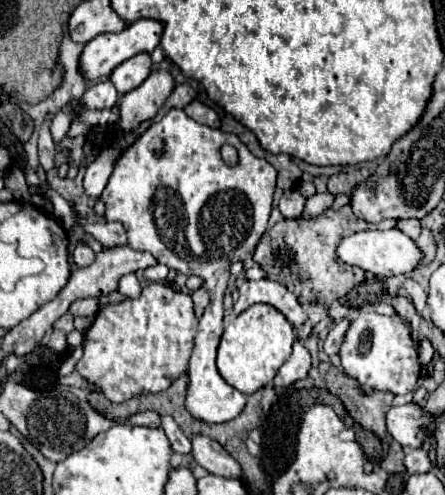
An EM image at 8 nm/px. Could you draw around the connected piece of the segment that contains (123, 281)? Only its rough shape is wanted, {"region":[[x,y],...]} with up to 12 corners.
{"region":[[135,273],[119,279],[119,289],[125,297],[141,293]]}

